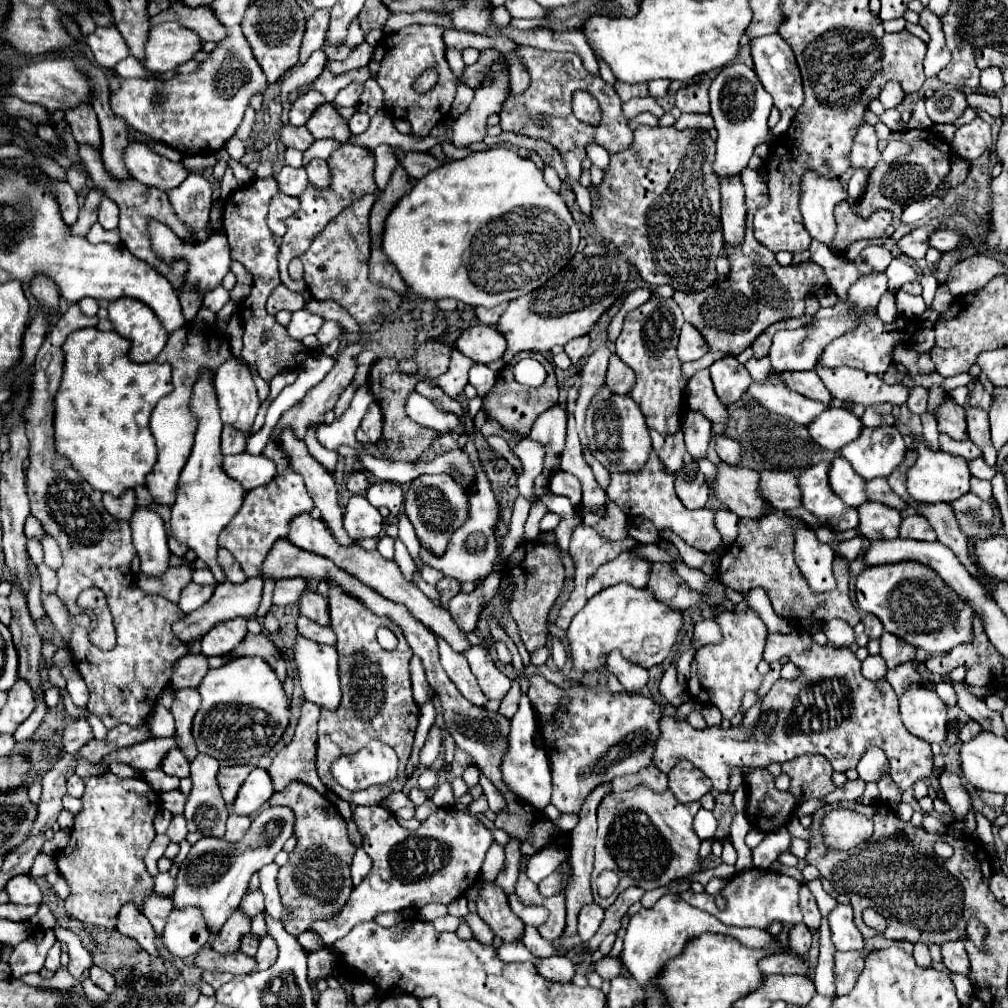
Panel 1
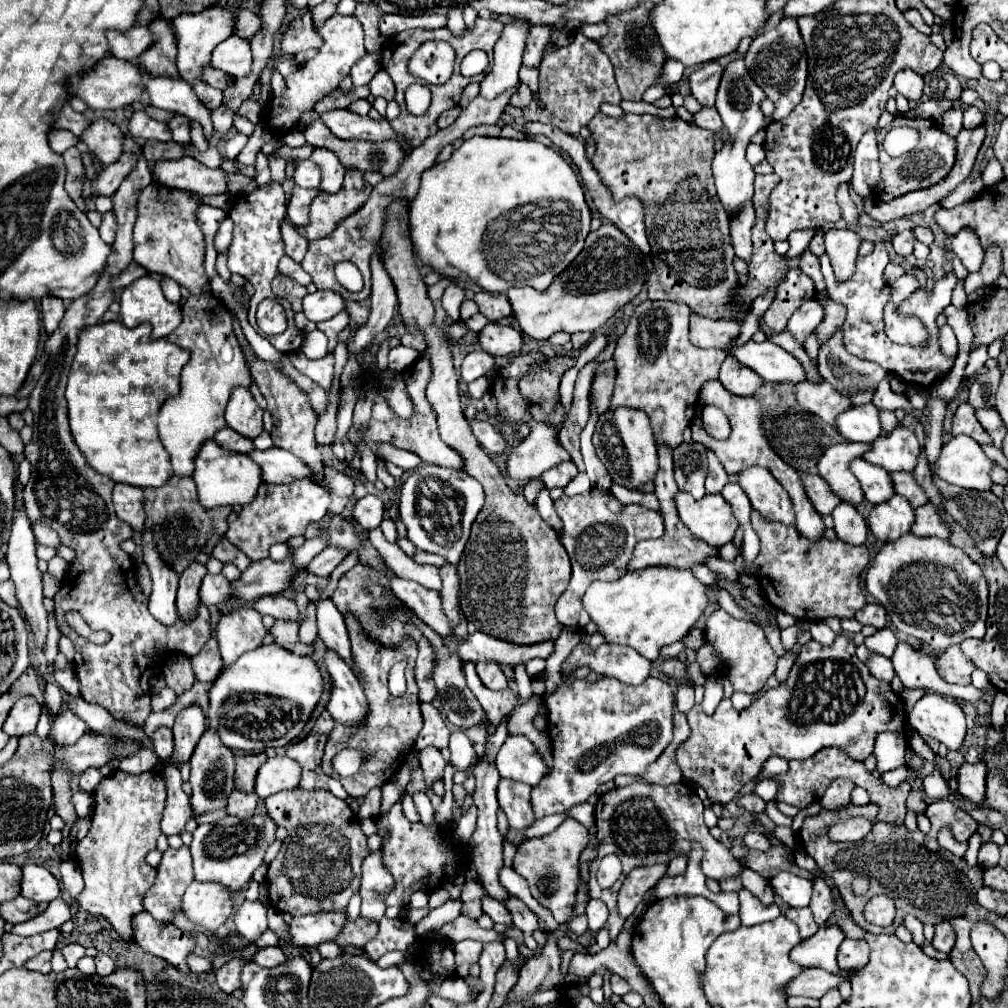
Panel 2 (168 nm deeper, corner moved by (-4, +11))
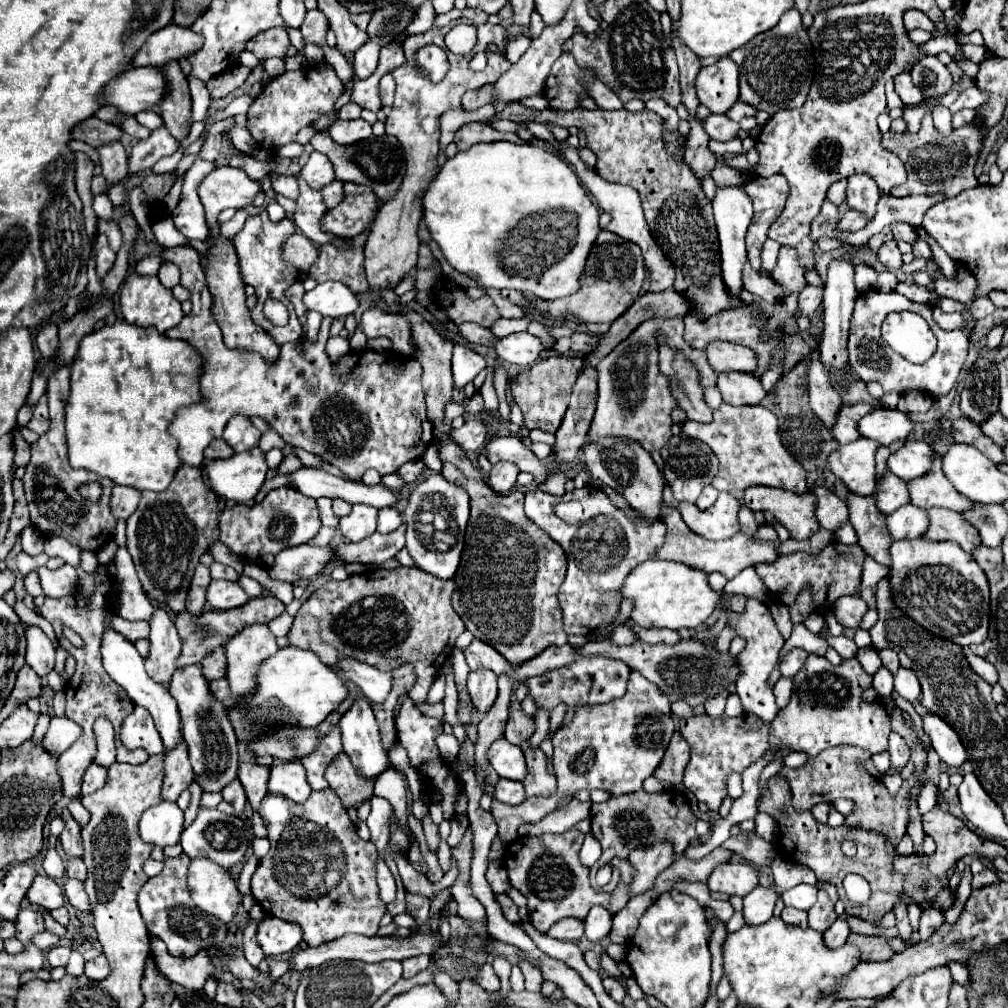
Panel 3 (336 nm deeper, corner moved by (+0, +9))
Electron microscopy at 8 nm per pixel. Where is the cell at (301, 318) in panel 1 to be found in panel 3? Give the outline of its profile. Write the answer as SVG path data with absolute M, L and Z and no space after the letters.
M324 282L304 294L304 306L324 316L340 318L352 314L358 308L358 296L348 292L342 282Z

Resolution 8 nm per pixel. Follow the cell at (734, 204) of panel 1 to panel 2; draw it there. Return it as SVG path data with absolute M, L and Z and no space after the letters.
M746 204L740 214L736 214L730 220L730 236L732 246L736 250L736 256L748 262L752 258L752 240L750 240L750 228L754 224L754 208L752 204Z

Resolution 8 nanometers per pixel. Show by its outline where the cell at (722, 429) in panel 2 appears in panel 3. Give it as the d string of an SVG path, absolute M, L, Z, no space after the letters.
M660 338L660 372L670 376L678 406L686 410L690 420L702 424L712 422L712 408L702 398L704 390L698 382L696 368L684 358L682 352L666 348L664 338Z

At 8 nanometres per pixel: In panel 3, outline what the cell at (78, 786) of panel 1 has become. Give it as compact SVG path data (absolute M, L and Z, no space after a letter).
M92 764L86 774L84 774L84 780L82 780L82 796L88 796L88 794L94 794L96 790L100 790L104 784L106 784L106 768L98 766L98 764Z

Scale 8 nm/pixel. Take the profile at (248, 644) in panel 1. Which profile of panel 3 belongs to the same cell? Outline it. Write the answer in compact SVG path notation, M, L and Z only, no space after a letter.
M404 566L374 570L366 576L354 574L342 582L328 580L302 602L288 632L288 642L290 646L312 650L328 666L336 666L342 656L384 672L400 662L412 662L416 682L410 698L414 704L422 704L442 664L450 658L456 638L466 630L460 616L452 610L452 592L452 580Z

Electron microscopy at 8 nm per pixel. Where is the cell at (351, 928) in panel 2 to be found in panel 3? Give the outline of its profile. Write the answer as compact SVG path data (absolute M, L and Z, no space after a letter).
M332 788L312 792L304 804L296 804L290 798L266 794L258 808L270 840L270 852L260 860L252 876L252 896L268 916L276 916L294 922L302 928L308 946L320 946L344 934L374 936L380 928L380 918L386 912L386 904L378 898L376 884L376 848L372 842L364 842L356 834L354 822L350 822L340 798Z

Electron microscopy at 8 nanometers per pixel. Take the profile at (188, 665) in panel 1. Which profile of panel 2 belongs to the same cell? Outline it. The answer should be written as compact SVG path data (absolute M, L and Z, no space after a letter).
M212 636L208 640L208 644L196 656L192 656L192 668L194 668L194 674L200 682L214 682L216 680L216 674L220 674L224 668L220 650L216 644L216 636Z

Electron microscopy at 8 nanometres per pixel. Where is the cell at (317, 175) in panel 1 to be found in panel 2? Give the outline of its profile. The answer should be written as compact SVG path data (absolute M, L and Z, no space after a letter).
M314 148L310 158L322 168L320 190L324 190L328 194L336 194L342 188L342 180L344 180L344 172L346 172L344 166L340 164L340 160L336 160L336 154L332 154L324 148Z

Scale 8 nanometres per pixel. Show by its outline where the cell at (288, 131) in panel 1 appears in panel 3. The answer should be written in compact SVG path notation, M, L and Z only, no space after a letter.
M316 132L314 138L310 140L310 144L314 146L314 150L328 156L328 160L334 166L338 180L342 180L342 182L364 182L364 184L372 186L376 196L382 200L388 200L392 196L392 192L396 192L400 182L402 182L402 176L406 170L404 150L402 150L400 142L396 142L396 138L392 138L388 134L372 136L364 142L356 142L350 146L340 146L340 144L332 142L332 138L326 132Z

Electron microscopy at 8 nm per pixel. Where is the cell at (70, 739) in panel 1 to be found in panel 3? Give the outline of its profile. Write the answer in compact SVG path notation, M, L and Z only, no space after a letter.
M52 716L50 720L50 728L44 736L44 748L56 756L60 756L64 750L68 750L68 746L72 746L72 742L76 742L82 734L82 728L66 718L66 716Z

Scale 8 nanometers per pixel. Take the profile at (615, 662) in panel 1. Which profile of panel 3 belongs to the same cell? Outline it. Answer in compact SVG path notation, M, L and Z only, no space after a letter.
M576 656L576 660L570 666L562 666L556 670L550 670L546 674L526 678L524 682L530 688L530 696L534 698L536 706L544 706L552 710L558 702L564 702L568 706L586 706L586 704L600 704L608 702L612 698L620 698L626 694L628 678L630 678L630 666L616 658L606 656Z

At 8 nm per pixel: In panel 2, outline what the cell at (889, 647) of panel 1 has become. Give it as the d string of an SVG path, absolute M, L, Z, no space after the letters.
M900 642L894 656L892 656L894 672L902 680L906 688L924 688L934 690L936 694L942 694L948 698L962 699L967 702L982 700L982 693L972 684L960 686L944 682L934 666L934 660L918 650L914 650L910 644Z

